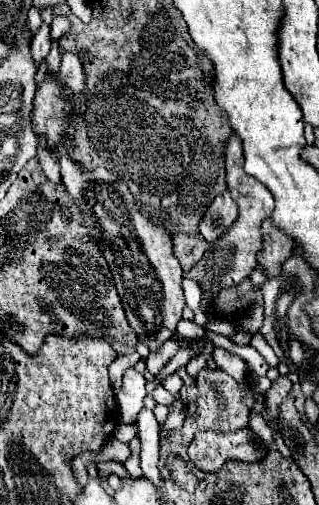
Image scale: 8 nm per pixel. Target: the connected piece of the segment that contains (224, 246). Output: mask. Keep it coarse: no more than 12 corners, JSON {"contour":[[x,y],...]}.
{"contour":[[238,134],[228,138],[226,182],[238,222],[184,278],[214,292],[258,264],[262,220],[274,198],[244,174]]}

